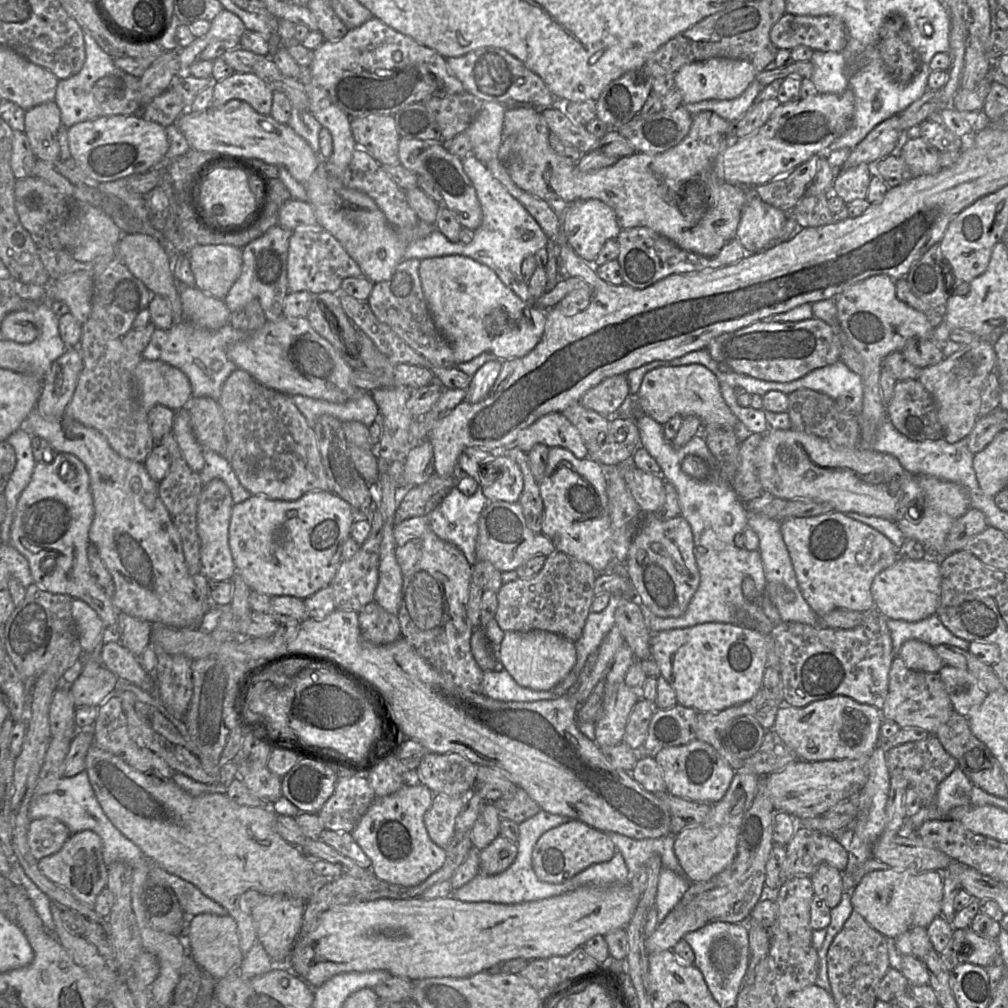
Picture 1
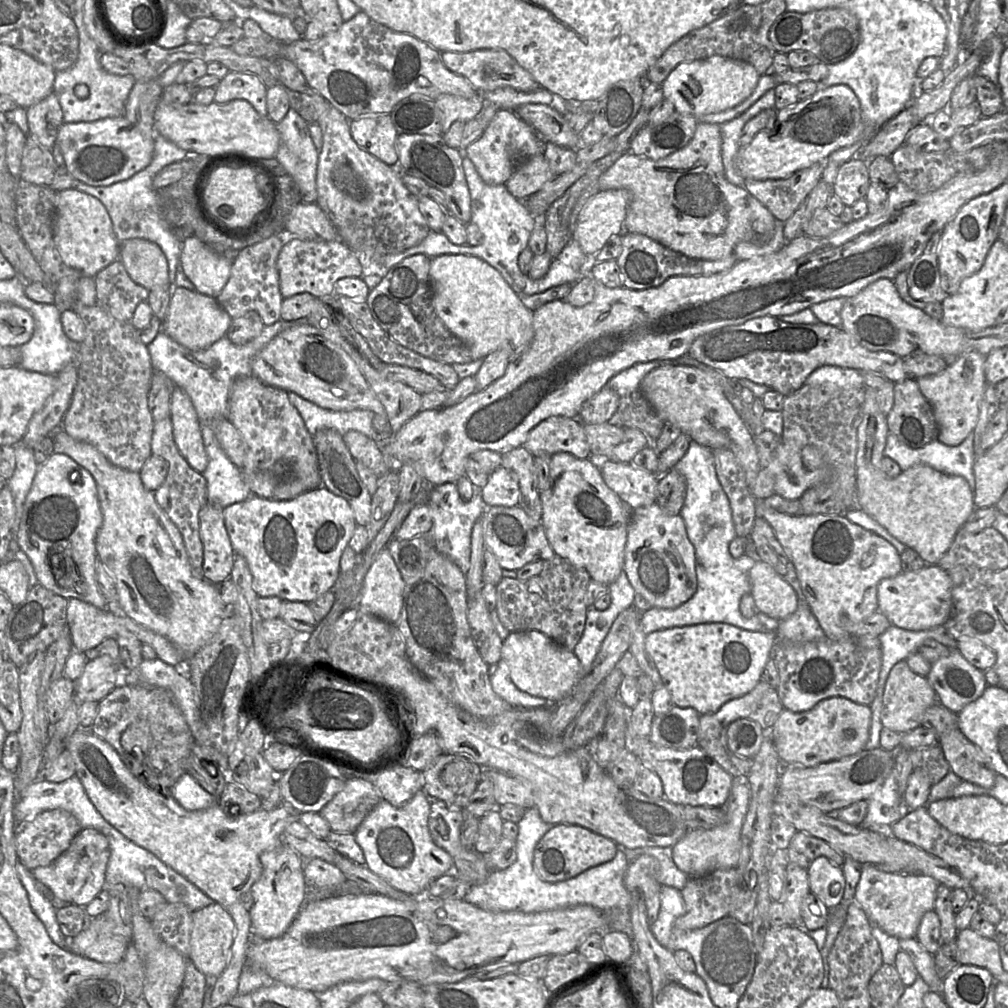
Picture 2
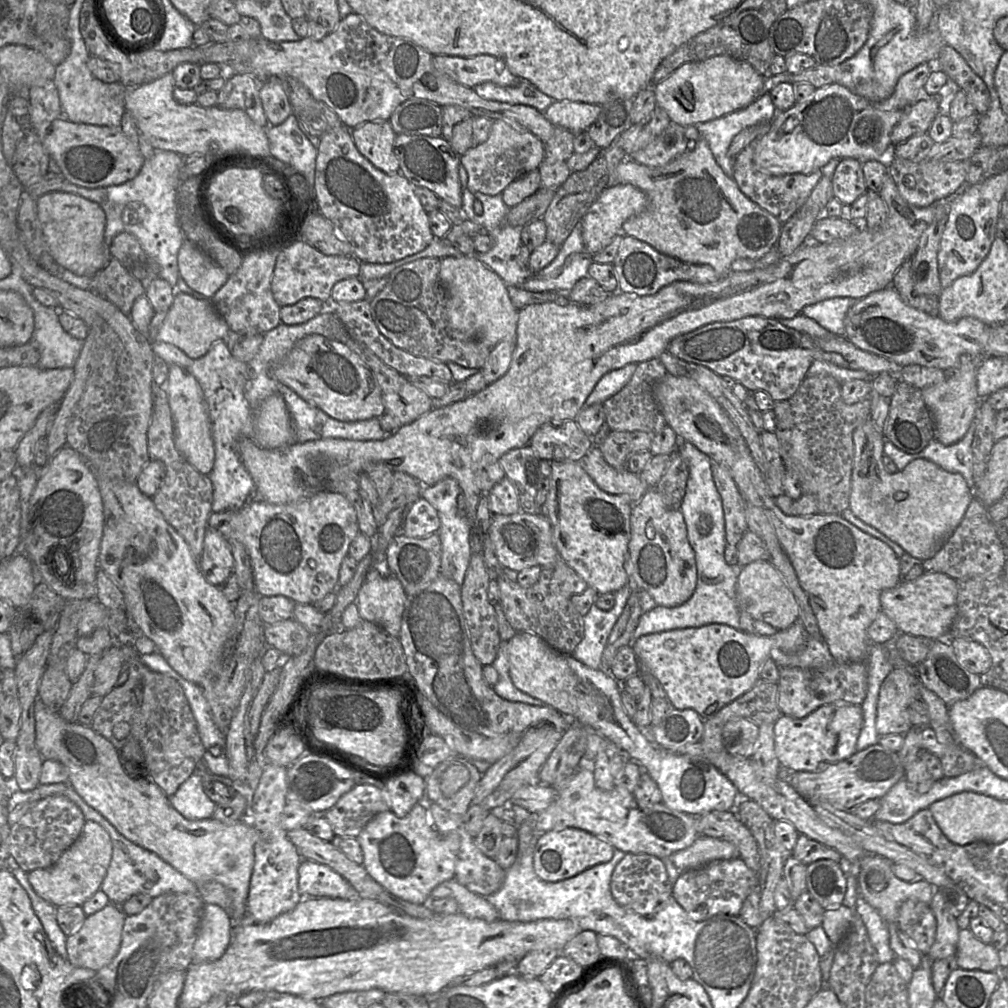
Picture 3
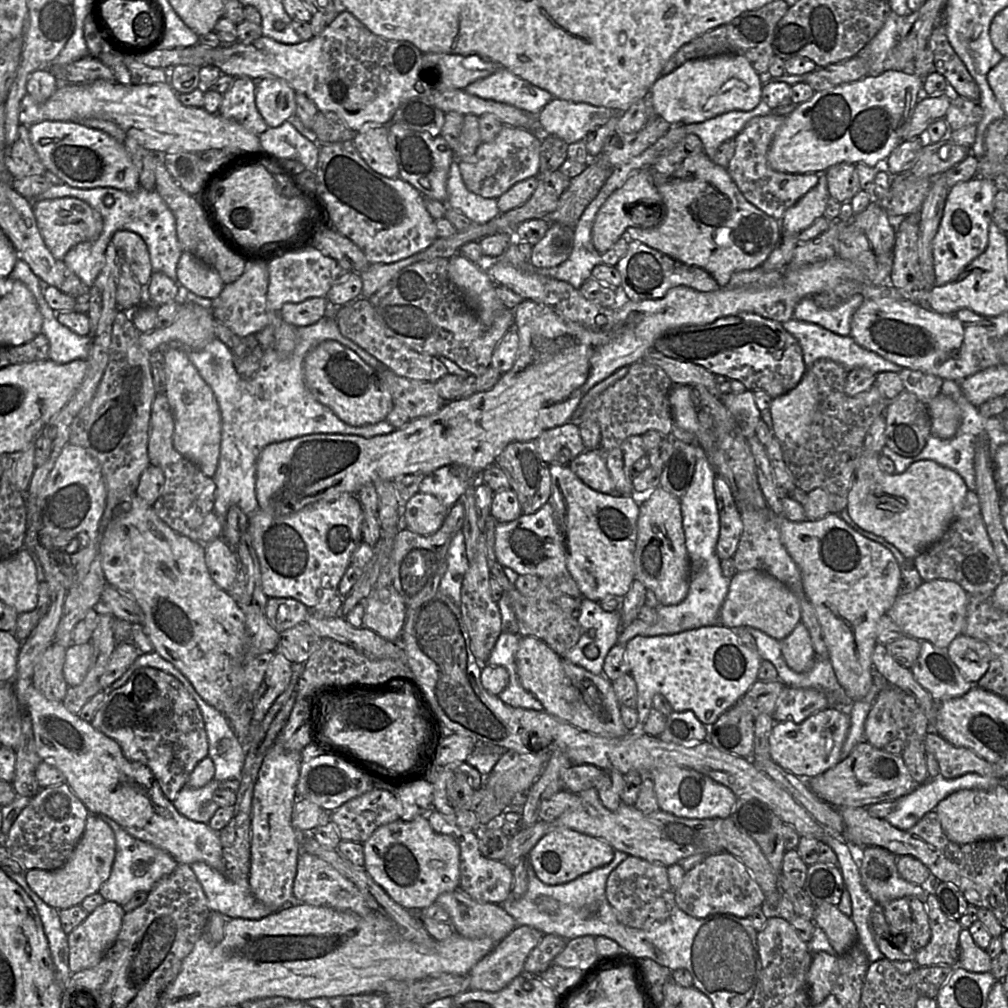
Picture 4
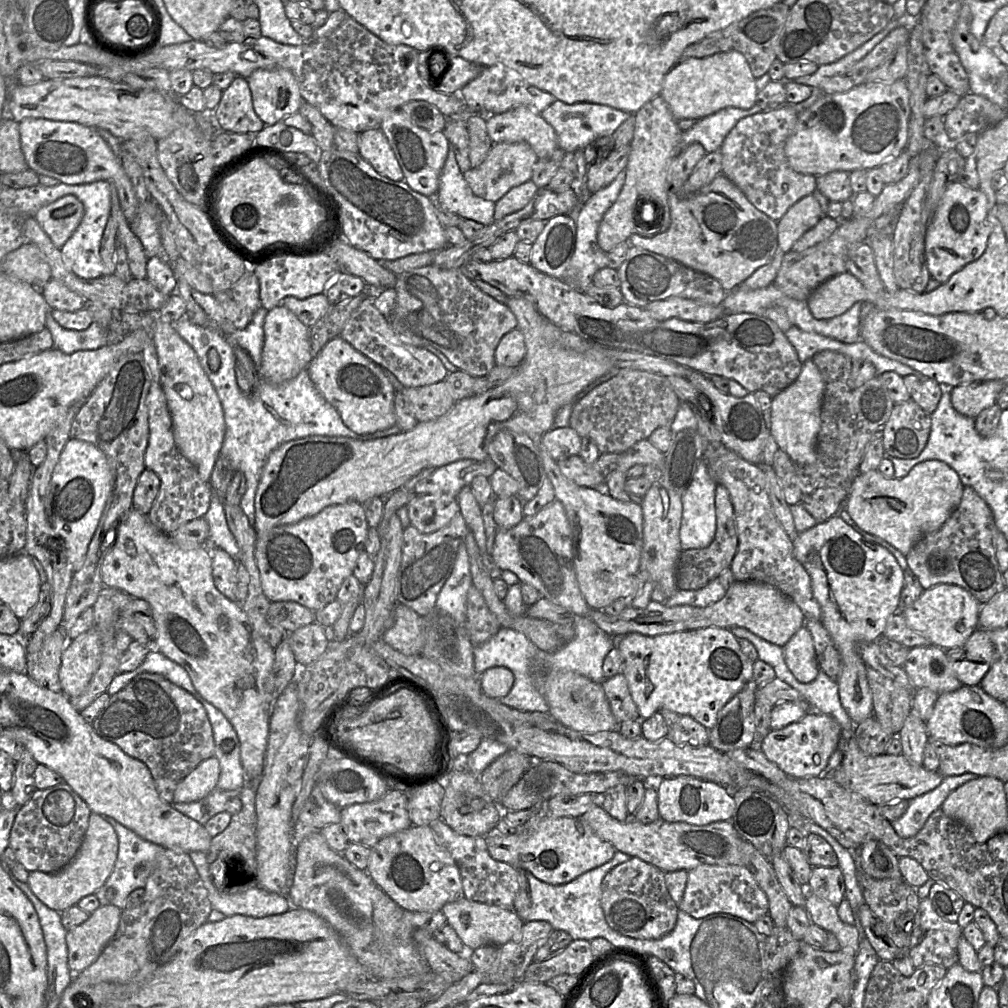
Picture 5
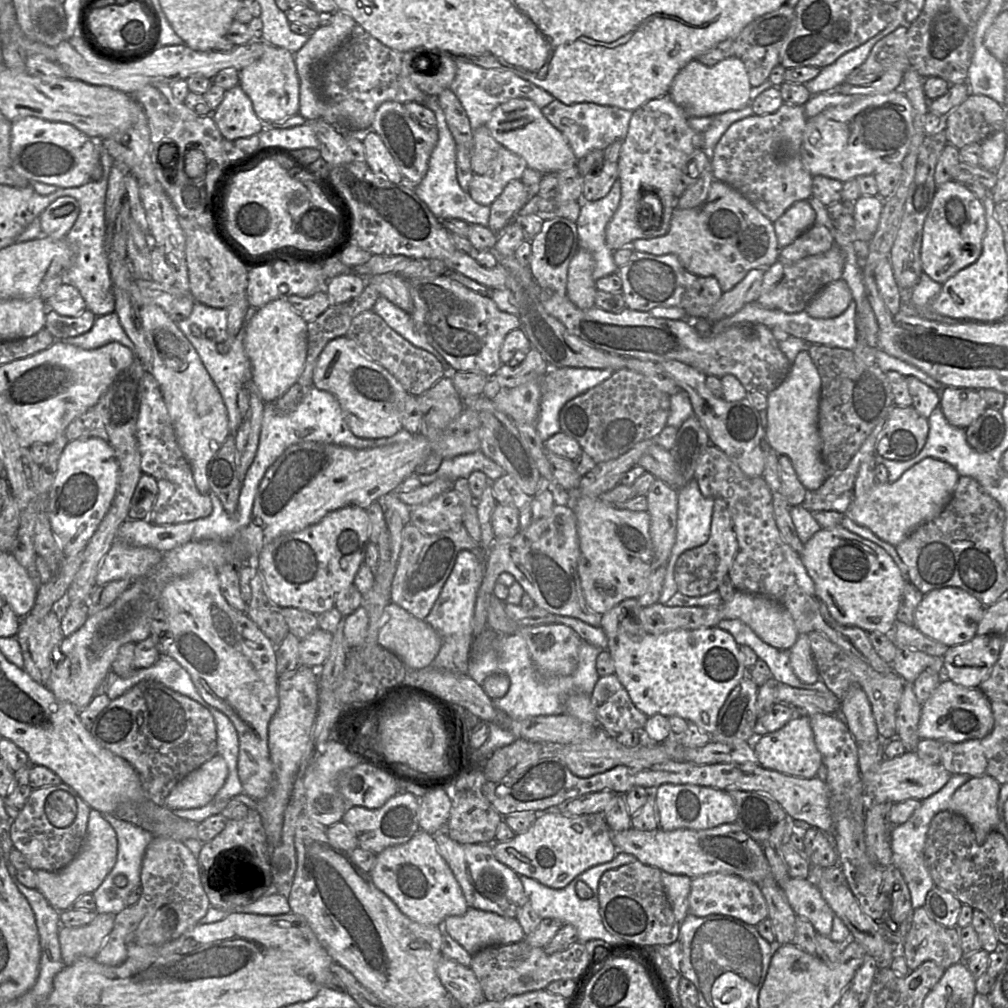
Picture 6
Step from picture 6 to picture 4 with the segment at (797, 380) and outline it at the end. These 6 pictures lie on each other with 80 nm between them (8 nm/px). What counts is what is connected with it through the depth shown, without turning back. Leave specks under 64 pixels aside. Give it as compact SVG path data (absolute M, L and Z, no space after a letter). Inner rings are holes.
M811 369L789 392L772 399L773 435L784 443L802 444L807 439L819 402L818 386Z

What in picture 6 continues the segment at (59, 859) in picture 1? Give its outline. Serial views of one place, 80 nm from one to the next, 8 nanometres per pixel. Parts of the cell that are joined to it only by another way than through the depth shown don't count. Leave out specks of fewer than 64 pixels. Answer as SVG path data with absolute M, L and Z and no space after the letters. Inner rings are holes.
M91 809L86 837L75 859L60 871L36 870L36 889L59 912L69 910L76 900L85 894L92 894L103 883L117 861L118 840L113 827L104 819L101 812Z

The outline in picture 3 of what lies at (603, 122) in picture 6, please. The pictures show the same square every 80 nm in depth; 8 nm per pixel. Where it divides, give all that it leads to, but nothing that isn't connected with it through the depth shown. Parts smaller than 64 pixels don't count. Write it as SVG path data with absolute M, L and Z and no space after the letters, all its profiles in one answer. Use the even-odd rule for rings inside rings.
M554 100L543 112L554 127L563 127L574 135L586 131L597 119L602 105L569 100Z

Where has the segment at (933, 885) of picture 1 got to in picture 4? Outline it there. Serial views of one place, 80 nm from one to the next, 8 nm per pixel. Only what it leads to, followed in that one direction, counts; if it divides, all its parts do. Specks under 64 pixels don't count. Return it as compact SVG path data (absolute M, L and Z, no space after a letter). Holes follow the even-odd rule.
M864 847L859 872L865 889L881 907L904 896L915 896L925 903L930 881L914 884L903 879L897 870L897 856L883 847Z

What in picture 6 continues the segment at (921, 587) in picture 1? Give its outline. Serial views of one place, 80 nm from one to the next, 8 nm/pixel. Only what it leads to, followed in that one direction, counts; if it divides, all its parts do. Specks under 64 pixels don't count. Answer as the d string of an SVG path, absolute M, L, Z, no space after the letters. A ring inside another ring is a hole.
M941 587L924 594L914 613L914 626L927 637L948 647L961 645L977 635L985 606L973 595L958 587Z

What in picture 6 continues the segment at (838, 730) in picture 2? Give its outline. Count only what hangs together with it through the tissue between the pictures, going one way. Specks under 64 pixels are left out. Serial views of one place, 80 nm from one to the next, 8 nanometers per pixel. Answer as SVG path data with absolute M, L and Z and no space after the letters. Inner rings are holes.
M808 715L790 720L782 728L767 735L755 738L752 744L758 763L766 769L775 770L790 776L810 779L816 776L822 765Z

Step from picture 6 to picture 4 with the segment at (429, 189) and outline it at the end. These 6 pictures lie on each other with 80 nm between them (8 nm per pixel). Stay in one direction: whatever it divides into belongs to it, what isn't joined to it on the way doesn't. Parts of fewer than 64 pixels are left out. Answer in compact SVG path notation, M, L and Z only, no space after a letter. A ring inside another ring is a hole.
M457 159L450 165L446 189L446 205L459 211L474 223L487 223L500 214L497 199L484 198L467 189Z

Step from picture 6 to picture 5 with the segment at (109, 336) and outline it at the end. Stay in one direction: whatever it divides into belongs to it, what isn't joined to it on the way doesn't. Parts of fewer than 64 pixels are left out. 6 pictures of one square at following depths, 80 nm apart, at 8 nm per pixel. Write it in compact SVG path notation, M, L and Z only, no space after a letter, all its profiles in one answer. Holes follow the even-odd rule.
M49 310L45 326L52 334L54 348L65 354L72 354L81 350L96 350L109 343L109 332L94 321L86 330L69 330L56 322L51 310Z

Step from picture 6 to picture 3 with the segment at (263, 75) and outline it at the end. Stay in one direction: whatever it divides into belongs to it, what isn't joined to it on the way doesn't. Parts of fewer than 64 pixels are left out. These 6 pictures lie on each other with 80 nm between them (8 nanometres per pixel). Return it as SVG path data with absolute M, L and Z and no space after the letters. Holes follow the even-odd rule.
M270 77L261 83L259 96L269 125L282 124L293 112L282 80Z

